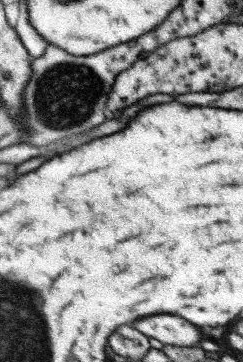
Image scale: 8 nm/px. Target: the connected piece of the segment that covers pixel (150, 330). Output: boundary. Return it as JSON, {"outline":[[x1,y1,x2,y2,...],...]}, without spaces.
{"outline":[[147,316,133,322,133,328,145,334,150,341,152,338,152,342,158,346,199,346,199,340,202,339,199,330,179,316]]}

